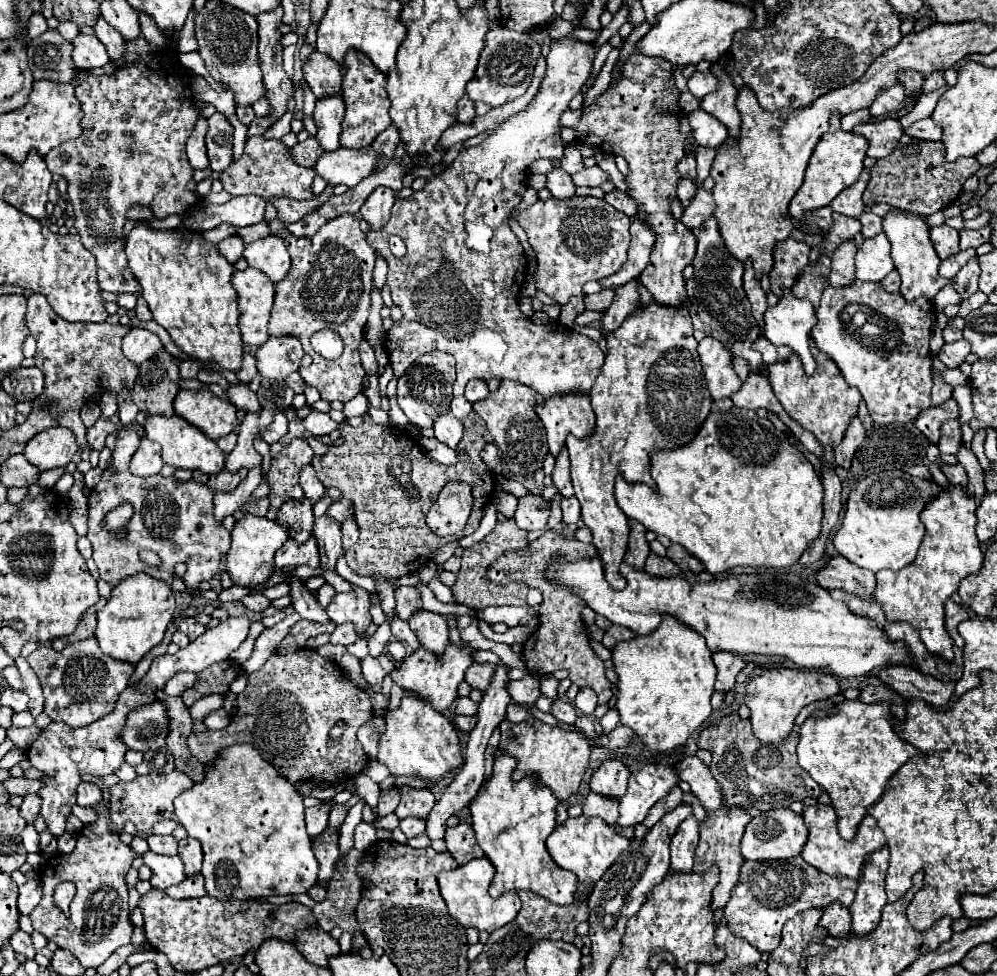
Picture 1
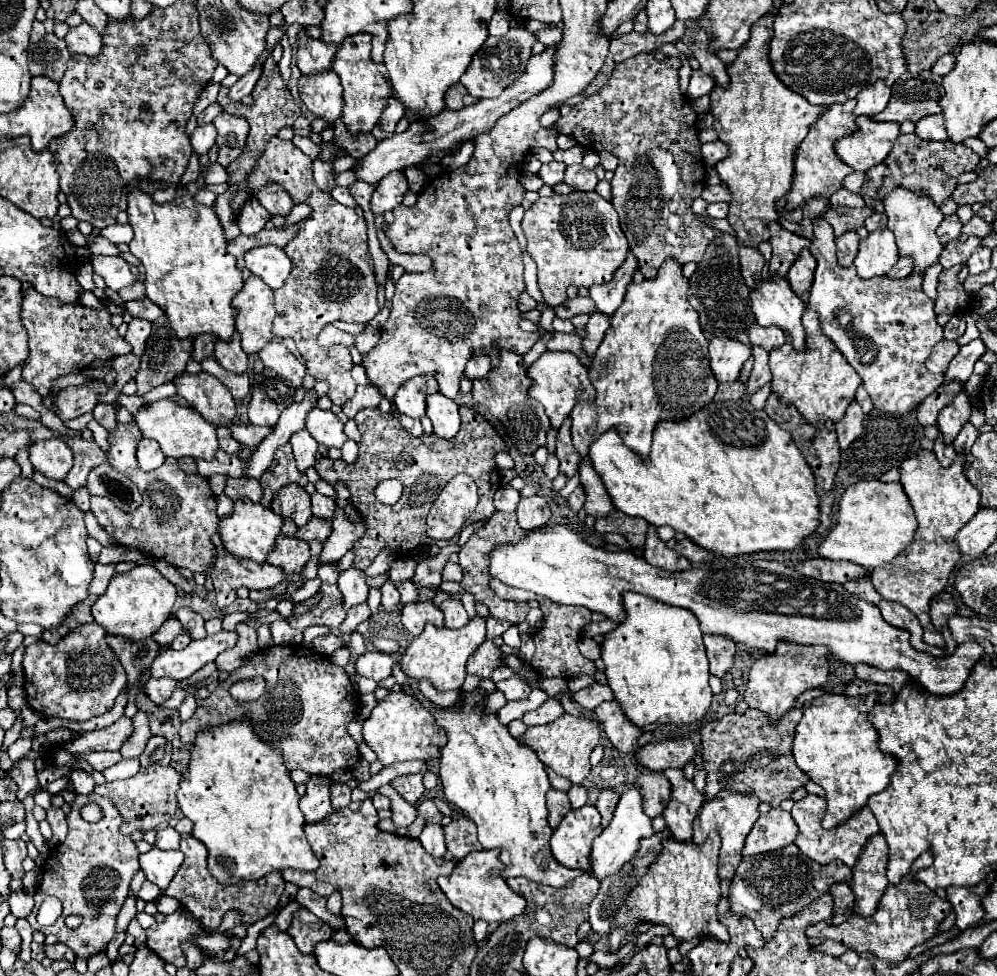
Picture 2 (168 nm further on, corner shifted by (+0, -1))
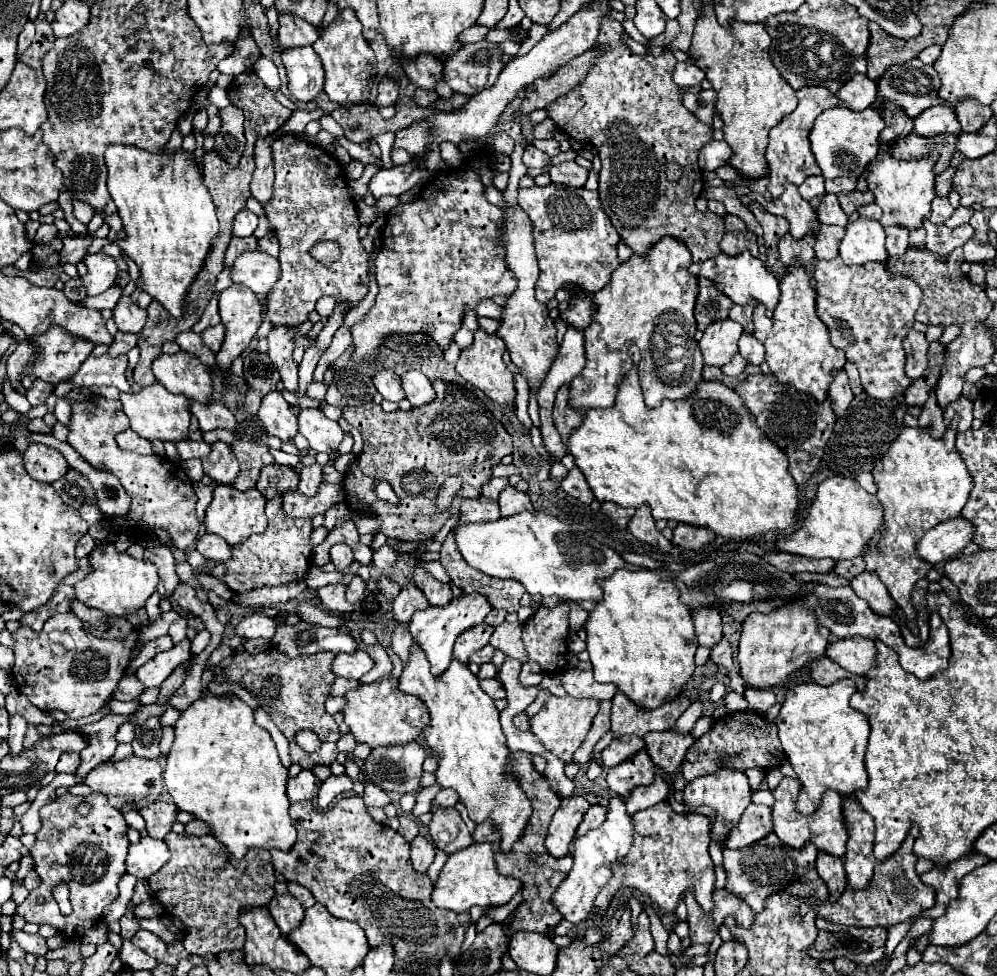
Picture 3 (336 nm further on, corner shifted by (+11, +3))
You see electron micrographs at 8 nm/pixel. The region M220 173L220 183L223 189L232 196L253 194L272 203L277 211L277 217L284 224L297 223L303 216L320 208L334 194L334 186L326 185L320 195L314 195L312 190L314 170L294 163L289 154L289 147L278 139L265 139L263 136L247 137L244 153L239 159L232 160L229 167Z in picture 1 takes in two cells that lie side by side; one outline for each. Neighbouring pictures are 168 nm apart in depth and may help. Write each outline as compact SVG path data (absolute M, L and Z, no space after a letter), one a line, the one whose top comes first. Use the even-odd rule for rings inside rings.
M258 135L247 137L242 156L232 160L229 167L219 173L223 189L232 196L253 194L267 202L281 197L297 200L310 200L315 197L312 192L314 170L294 163L289 147L278 139L265 139Z
M328 184L320 195L316 195L310 200L281 197L271 199L270 203L276 208L277 217L284 224L297 223L303 216L310 215L310 212L314 212L320 208L332 194L334 194L334 186Z

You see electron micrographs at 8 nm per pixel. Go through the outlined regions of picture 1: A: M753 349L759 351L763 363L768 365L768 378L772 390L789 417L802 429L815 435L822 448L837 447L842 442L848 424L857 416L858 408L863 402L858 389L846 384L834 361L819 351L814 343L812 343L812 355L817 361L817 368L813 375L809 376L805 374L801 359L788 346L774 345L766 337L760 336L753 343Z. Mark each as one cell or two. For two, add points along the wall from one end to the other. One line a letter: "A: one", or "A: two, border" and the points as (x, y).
A: two, border (793, 352), (785, 361), (772, 362), (768, 366)

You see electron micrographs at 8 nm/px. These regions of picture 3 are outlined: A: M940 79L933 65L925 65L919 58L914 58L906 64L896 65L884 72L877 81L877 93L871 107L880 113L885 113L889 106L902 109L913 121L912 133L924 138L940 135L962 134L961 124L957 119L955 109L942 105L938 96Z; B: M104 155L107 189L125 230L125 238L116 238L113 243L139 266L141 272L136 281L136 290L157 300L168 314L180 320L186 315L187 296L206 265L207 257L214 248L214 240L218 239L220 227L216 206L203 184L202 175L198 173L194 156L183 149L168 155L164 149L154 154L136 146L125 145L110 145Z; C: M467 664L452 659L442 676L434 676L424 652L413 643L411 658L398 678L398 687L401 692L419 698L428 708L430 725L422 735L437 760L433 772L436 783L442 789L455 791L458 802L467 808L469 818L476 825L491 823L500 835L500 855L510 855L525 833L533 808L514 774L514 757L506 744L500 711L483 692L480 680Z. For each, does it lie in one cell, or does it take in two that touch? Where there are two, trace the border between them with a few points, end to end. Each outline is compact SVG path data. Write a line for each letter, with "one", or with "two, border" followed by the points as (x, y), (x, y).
A: two, border (941, 105), (931, 105), (911, 118)
B: one
C: one

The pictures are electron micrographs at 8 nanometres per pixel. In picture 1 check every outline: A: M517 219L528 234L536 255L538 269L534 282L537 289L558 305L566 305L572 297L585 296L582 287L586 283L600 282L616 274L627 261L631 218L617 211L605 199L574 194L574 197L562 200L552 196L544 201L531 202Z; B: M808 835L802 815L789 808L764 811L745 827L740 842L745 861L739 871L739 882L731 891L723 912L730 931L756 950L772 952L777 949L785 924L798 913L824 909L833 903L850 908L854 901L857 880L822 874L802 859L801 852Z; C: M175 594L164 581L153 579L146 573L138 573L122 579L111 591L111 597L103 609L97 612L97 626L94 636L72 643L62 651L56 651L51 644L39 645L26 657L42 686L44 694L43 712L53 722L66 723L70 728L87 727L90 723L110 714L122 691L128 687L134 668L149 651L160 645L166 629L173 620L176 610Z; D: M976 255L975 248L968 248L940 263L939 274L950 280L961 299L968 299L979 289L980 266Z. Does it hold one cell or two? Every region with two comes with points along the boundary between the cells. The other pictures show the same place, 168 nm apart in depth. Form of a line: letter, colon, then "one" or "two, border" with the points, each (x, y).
A: one
B: two, border (800, 856), (794, 856), (785, 860), (745, 860)
C: two, border (95, 635), (97, 644), (102, 651), (113, 658), (128, 662), (134, 667)
D: two, border (976, 257), (970, 258), (949, 279)

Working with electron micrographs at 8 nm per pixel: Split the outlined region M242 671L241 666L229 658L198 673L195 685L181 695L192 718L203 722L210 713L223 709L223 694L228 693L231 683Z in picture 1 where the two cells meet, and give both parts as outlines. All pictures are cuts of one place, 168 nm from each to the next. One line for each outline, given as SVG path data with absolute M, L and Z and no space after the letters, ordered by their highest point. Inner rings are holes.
M230 658L214 663L210 668L197 674L195 685L182 692L182 701L186 707L190 707L198 699L210 694L228 693L231 683L242 674L242 671L241 666Z
M210 694L198 699L194 705L189 707L189 711L193 719L203 722L210 713L223 709L222 705L224 705L223 694Z

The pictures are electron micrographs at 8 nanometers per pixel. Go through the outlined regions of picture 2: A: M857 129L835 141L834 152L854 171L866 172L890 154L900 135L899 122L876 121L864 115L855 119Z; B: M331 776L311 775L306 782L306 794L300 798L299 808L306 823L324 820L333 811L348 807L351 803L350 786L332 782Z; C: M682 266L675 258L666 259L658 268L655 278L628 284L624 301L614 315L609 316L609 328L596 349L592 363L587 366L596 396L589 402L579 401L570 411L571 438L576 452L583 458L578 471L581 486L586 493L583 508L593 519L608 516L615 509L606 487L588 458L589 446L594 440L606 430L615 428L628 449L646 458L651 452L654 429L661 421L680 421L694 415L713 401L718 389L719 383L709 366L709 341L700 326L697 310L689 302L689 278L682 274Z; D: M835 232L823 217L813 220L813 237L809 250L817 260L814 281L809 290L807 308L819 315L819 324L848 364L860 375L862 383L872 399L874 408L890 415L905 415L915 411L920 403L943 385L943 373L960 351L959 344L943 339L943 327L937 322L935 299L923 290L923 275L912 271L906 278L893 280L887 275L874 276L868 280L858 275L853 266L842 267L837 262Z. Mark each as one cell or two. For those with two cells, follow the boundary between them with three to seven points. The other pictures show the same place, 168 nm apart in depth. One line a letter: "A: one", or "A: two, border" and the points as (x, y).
A: one
B: two, border (332, 782), (329, 785), (329, 792), (330, 804), (333, 810)
C: one
D: two, border (943, 339), (940, 339), (933, 346), (924, 363), (930, 371), (942, 374)

